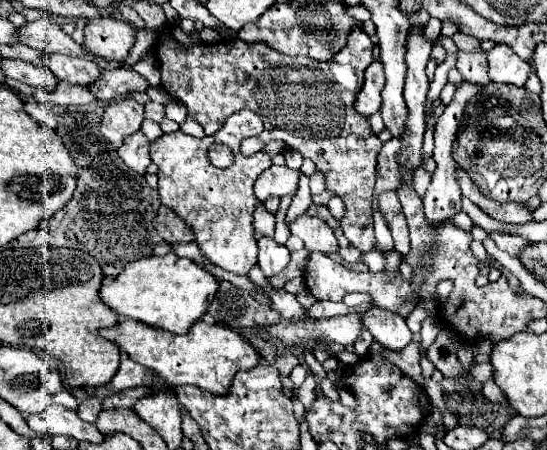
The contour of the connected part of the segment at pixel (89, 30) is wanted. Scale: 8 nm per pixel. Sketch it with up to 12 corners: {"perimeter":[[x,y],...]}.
{"perimeter":[[113,17],[91,19],[85,49],[123,61],[135,29]]}

